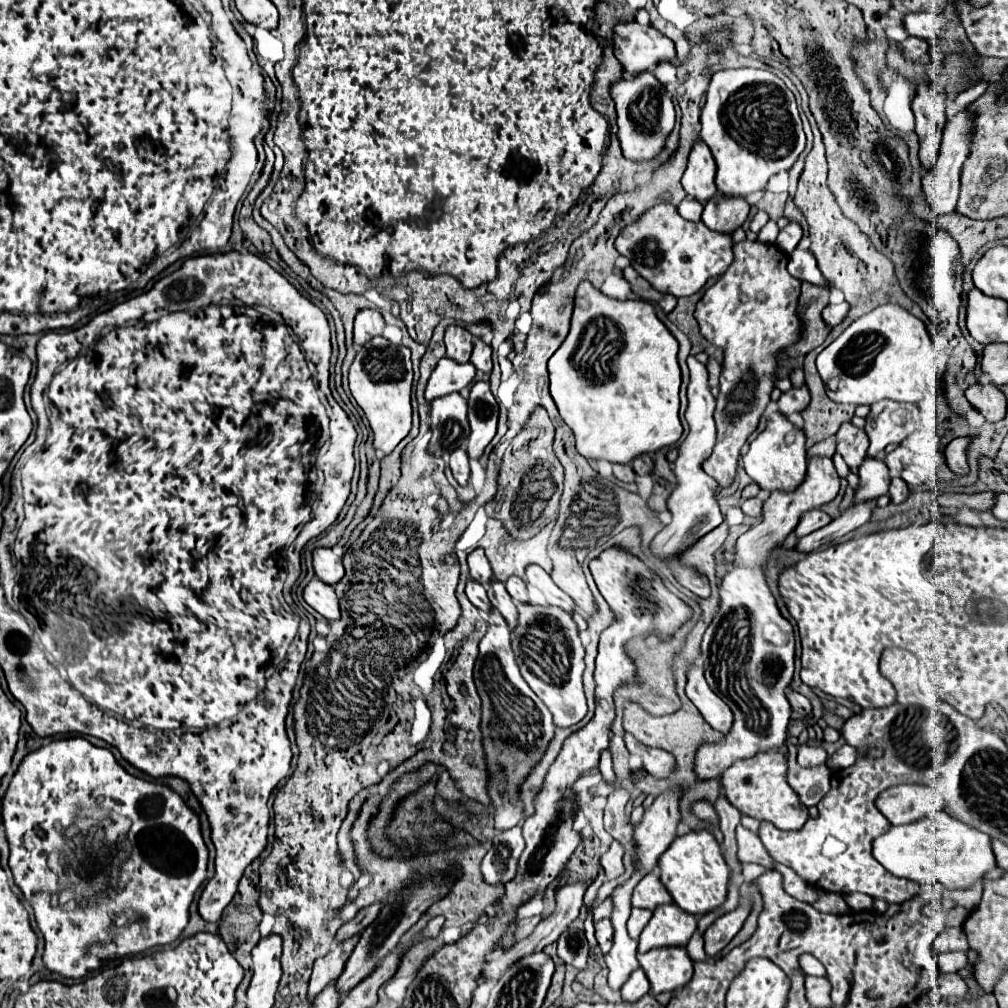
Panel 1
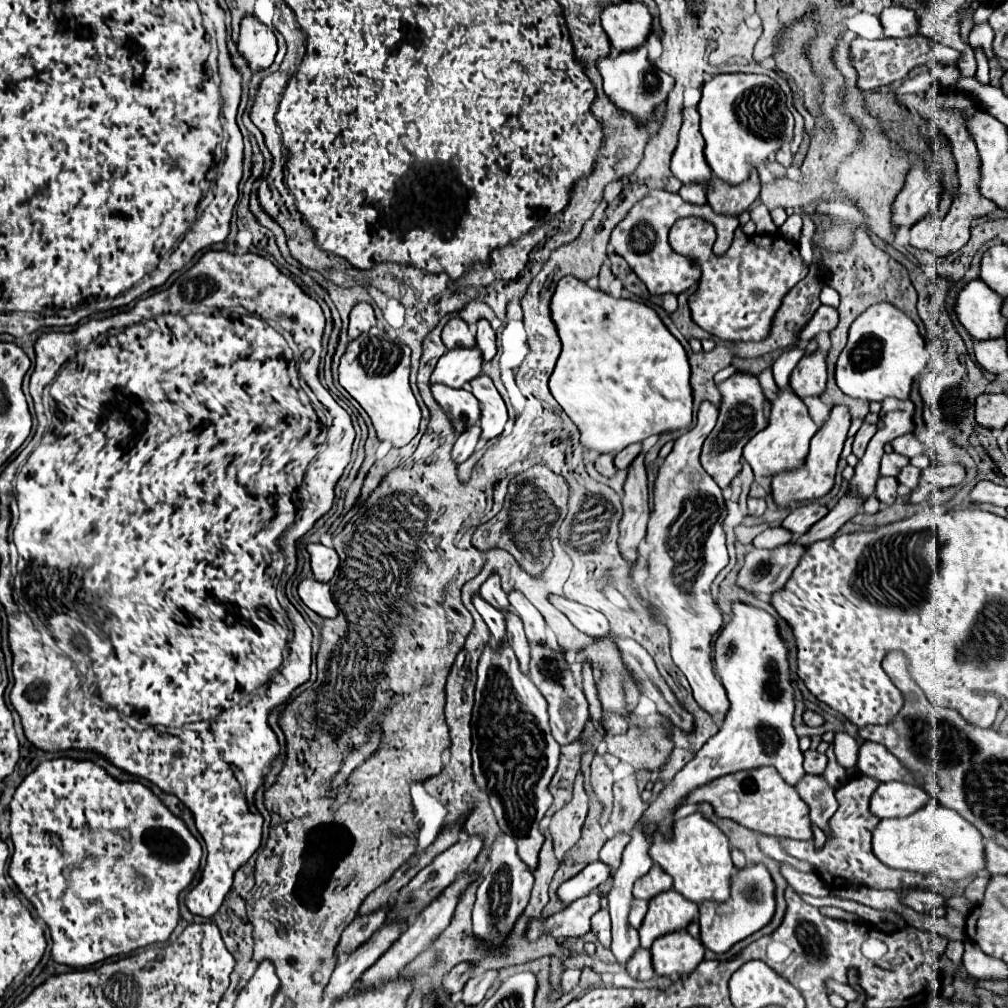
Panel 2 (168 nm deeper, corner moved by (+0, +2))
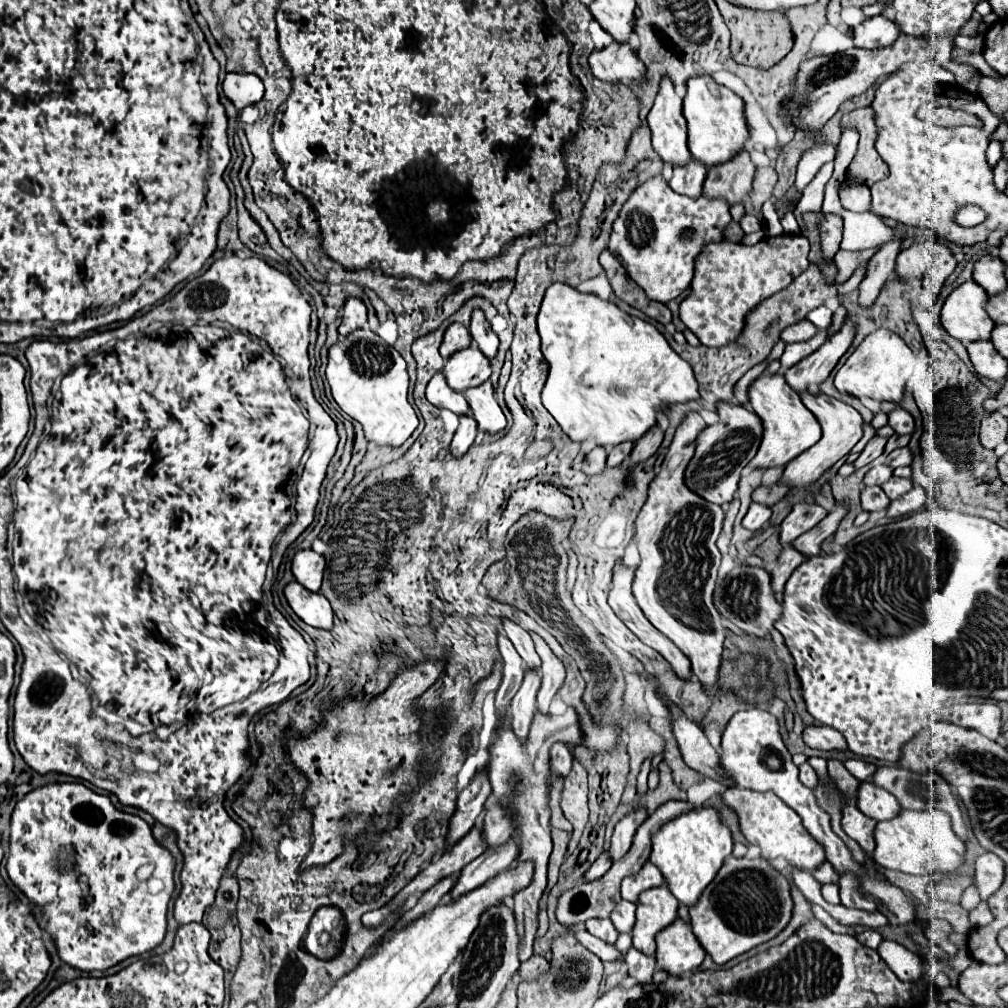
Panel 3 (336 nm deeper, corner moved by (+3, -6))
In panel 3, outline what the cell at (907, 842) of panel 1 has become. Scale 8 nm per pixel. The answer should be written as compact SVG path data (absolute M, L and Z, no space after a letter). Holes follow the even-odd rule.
M902 809L898 817L878 823L874 837L876 837L876 849L872 853L874 861L886 869L894 869L910 875L956 871L962 865L966 853L964 843L954 835L950 827L950 817L942 811Z

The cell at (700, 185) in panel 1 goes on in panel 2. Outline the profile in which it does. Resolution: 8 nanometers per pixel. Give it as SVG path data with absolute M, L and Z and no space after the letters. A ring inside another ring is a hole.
M683 109L683 125L679 131L679 143L671 159L671 171L681 183L701 183L707 187L707 181L713 177L709 165L705 163L705 139L699 131L697 109Z

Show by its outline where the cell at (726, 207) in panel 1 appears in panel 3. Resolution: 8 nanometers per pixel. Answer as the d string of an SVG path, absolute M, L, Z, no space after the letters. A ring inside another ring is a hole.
M740 151L738 155L734 155L734 159L708 169L708 177L704 181L704 195L724 197L730 205L740 203L752 189L754 171L756 167L750 159L750 153Z

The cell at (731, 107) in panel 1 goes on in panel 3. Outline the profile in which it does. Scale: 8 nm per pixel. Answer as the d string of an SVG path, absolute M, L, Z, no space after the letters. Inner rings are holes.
M706 75L690 77L686 81L682 111L688 125L688 149L706 167L724 163L738 151L742 151L742 145L748 137L748 129L744 123L744 101L728 87L718 85L712 77Z

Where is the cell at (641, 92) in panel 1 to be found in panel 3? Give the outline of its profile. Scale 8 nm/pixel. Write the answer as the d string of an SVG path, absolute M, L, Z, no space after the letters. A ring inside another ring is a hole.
M610 43L600 51L590 55L592 73L608 83L628 83L632 79L642 79L646 67L628 43Z

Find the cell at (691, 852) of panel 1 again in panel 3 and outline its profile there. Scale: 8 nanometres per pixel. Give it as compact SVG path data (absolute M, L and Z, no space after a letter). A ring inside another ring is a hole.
M698 807L674 817L674 821L668 821L662 825L662 829L658 829L658 833L652 837L650 863L660 869L674 897L690 907L716 877L726 855L732 853L732 845L732 833L720 821L718 811L712 807Z

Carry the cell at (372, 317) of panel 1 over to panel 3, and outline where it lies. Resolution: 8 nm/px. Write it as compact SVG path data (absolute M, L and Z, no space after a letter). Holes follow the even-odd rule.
M350 297L344 303L344 315L342 315L342 323L338 327L338 333L344 337L354 329L362 329L366 325L366 305L358 299L358 297Z

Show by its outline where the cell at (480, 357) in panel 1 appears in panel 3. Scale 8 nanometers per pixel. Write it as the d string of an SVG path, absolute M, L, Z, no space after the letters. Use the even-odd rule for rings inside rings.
M474 309L472 311L472 319L470 319L470 335L474 339L474 343L478 345L478 349L488 357L492 359L498 351L498 337L494 335L494 331L490 329L490 323L486 321L482 309Z

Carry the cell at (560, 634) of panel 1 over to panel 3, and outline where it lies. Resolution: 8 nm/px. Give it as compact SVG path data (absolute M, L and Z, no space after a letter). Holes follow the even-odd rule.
M556 743L550 749L550 773L552 773L552 781L556 777L566 777L570 773L572 767L572 753L568 751L568 747L564 743Z

